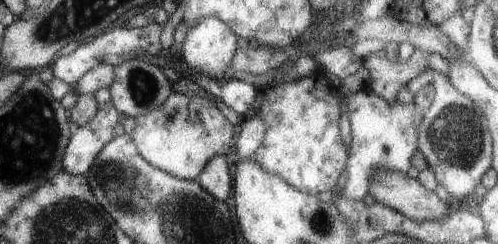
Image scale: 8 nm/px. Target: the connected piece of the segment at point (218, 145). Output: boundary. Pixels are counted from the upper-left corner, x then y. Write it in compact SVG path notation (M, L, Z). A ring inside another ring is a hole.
M172 90L157 109L135 116L135 127L130 137L139 157L149 166L161 169L161 171L165 171L177 179L195 180L211 157L225 156L231 143L233 143L234 126L225 120L216 106L217 102L217 99L205 91L198 91L197 94L194 91L193 94L189 95Z

